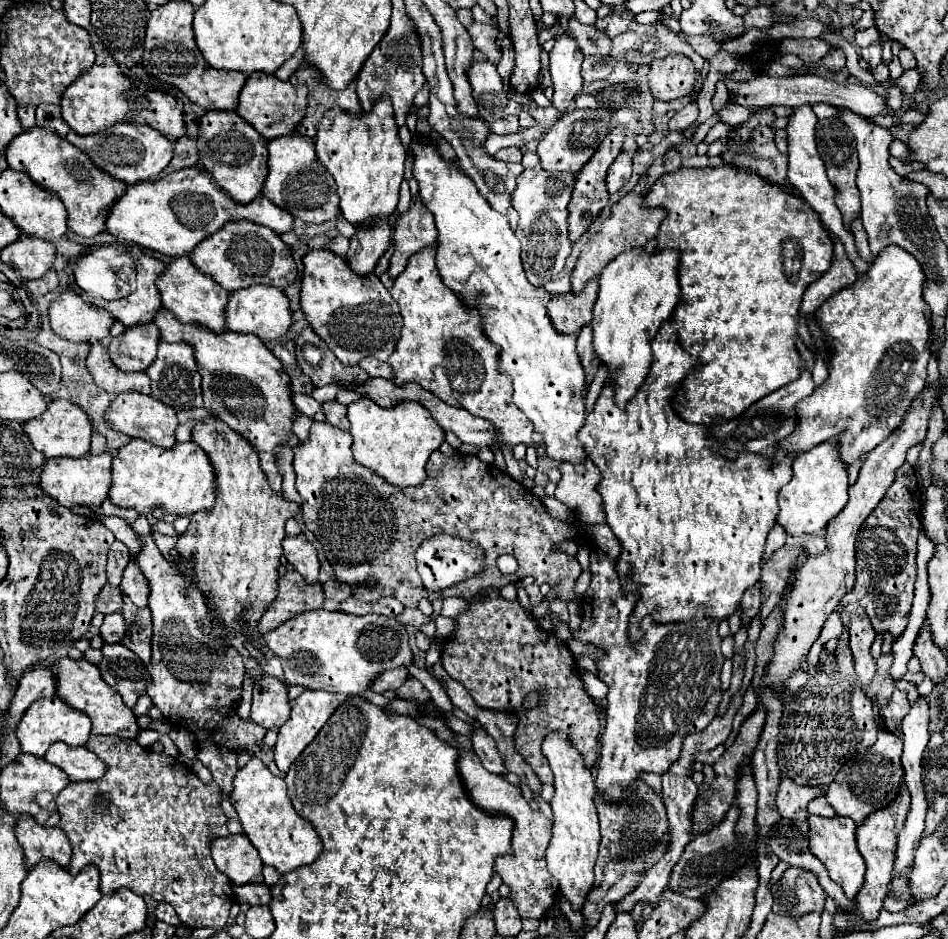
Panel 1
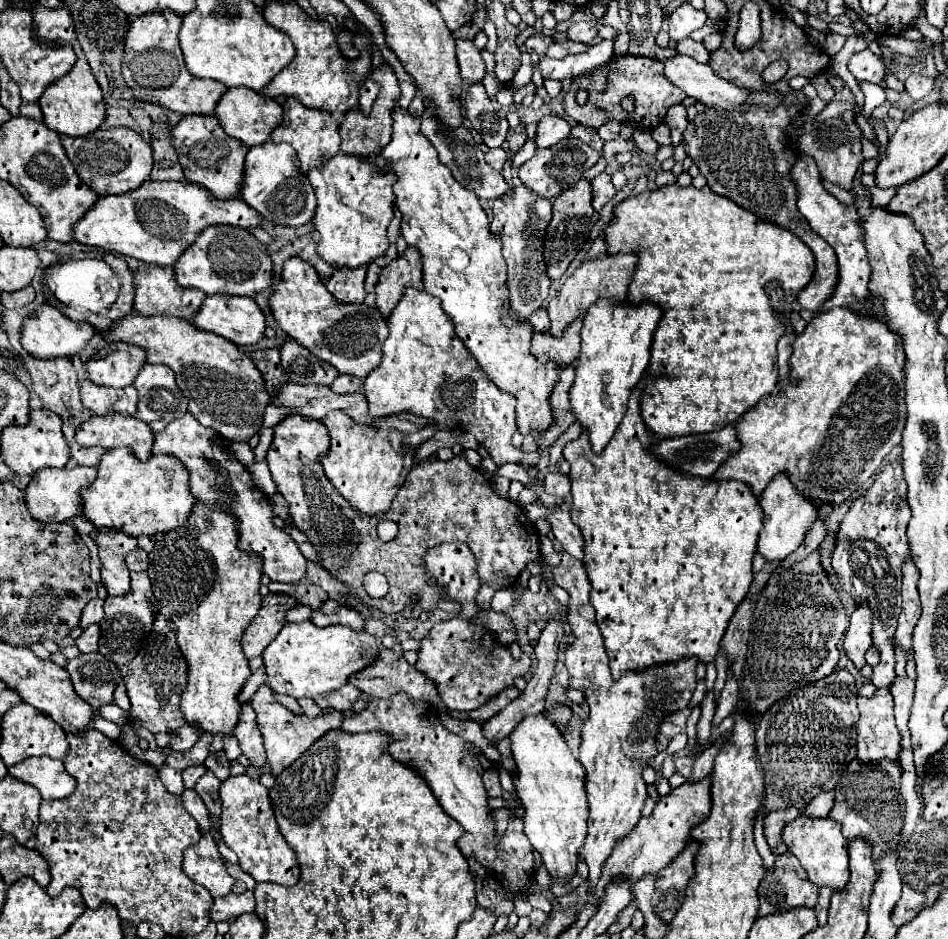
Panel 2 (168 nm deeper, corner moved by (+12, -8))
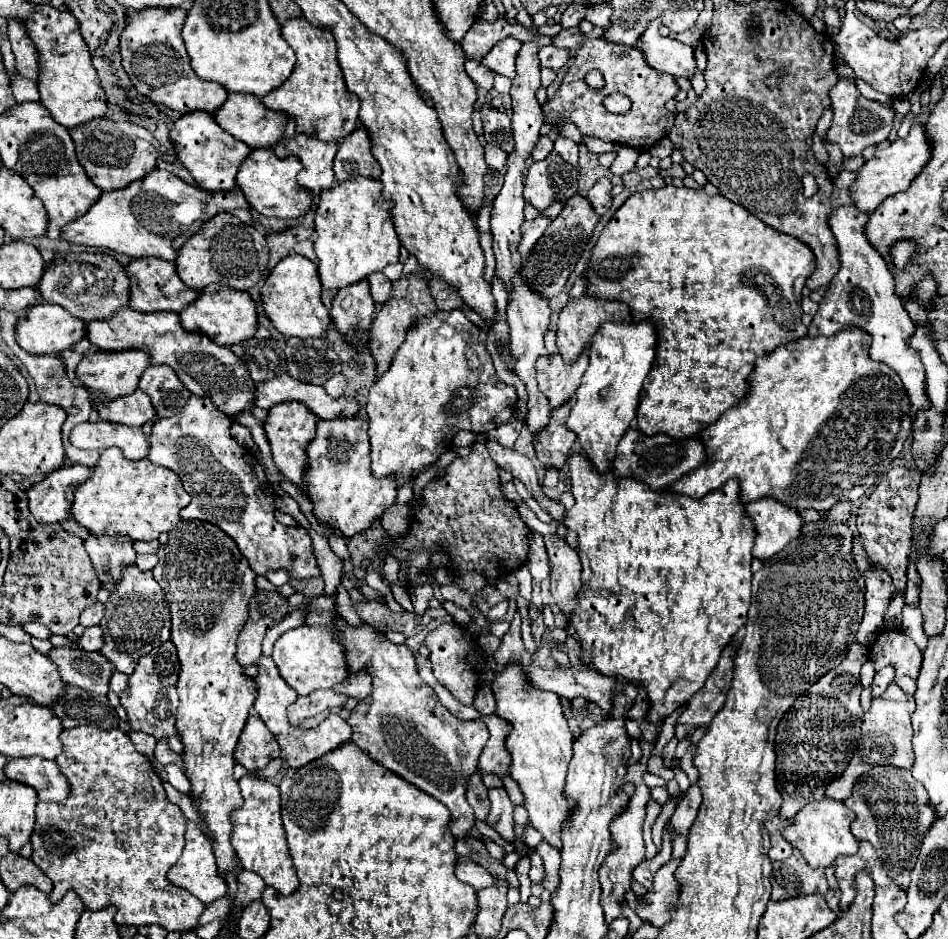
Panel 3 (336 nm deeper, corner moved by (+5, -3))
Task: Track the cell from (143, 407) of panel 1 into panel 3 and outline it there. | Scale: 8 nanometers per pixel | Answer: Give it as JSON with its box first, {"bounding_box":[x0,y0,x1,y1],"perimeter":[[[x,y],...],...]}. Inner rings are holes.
{"bounding_box":[70,420,150,460],"perimeter":[[[104,420],[78,424],[70,434],[70,442],[82,450],[106,450],[110,446],[118,446],[130,460],[142,460],[150,450],[148,436],[142,432],[142,428],[130,428]]]}

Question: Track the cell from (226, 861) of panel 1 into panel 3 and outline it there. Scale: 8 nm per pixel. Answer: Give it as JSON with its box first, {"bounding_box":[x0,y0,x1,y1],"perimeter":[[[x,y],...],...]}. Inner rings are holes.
{"bounding_box":[168,822,228,904],"perimeter":[[[188,822],[188,828],[186,828],[184,852],[182,852],[180,860],[168,870],[168,880],[180,888],[186,888],[190,894],[194,894],[196,898],[200,898],[206,904],[214,902],[216,898],[226,896],[226,892],[228,892],[226,880],[220,878],[220,874],[216,874],[216,858],[212,858],[212,844],[208,842],[208,838],[204,838],[204,834],[200,830],[196,830],[196,824],[192,824],[192,822]]]}

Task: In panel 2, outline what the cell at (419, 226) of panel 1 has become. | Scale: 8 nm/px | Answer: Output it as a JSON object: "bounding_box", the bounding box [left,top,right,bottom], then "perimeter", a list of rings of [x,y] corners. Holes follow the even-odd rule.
{"bounding_box":[375,247,423,321],"perimeter":[[[407,247],[407,251],[403,255],[399,255],[397,261],[389,263],[381,275],[379,281],[375,285],[375,303],[377,309],[381,311],[381,315],[385,317],[385,321],[389,319],[393,307],[399,303],[399,299],[403,297],[405,289],[413,287],[413,289],[423,289],[421,283],[421,255],[417,255],[417,251],[413,251],[413,247]]]}

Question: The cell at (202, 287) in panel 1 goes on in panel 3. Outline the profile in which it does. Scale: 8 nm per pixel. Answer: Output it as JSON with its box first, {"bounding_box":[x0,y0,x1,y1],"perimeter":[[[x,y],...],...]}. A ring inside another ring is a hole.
{"bounding_box":[126,258,198,314],"perimeter":[[[140,258],[132,260],[130,266],[126,268],[130,276],[130,306],[138,312],[156,312],[156,310],[170,310],[180,314],[184,308],[188,308],[196,298],[198,290],[188,288],[176,272],[174,262],[158,260],[158,258]]]}

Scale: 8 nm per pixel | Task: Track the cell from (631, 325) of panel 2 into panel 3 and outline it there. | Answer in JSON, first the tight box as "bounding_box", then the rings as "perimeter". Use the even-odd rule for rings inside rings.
{"bounding_box":[566,322,656,470],"perimeter":[[[604,322],[592,338],[590,366],[582,376],[582,384],[572,400],[572,410],[566,426],[578,434],[578,440],[596,466],[608,470],[608,462],[616,458],[616,446],[636,416],[642,382],[652,368],[656,356],[654,322]]]}

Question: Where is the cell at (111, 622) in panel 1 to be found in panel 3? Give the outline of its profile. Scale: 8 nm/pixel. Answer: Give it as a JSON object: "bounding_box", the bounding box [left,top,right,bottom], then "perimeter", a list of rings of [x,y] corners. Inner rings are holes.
{"bounding_box":[78,626,104,652],"perimeter":[[[92,626],[92,628],[86,628],[84,634],[78,638],[78,646],[86,652],[94,652],[94,650],[100,650],[104,644],[104,634],[100,630],[100,626]]]}

